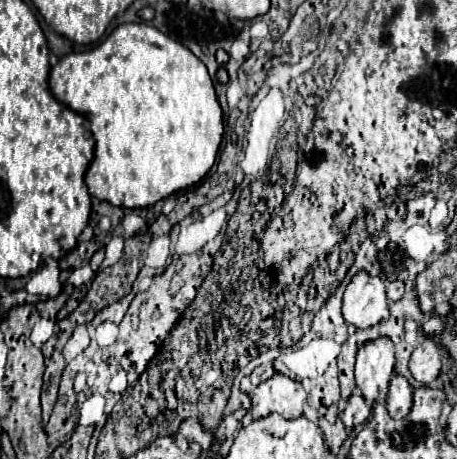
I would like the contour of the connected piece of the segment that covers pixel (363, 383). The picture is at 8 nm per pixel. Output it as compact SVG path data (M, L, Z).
M380 337L364 343L356 355L356 385L362 397L372 407L386 403L388 385L394 373L394 345L390 339Z

